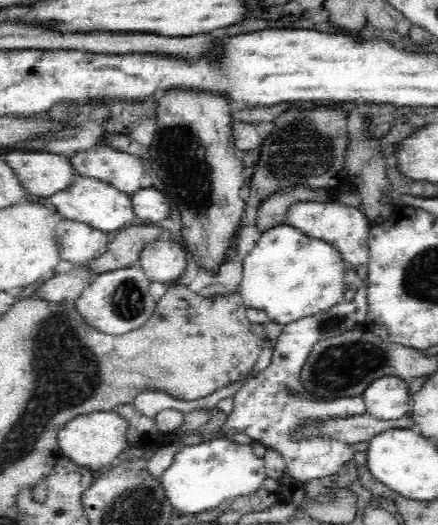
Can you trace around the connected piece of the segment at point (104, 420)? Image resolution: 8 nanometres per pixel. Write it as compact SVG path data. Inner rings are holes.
M94 410L70 418L57 431L57 443L63 456L70 458L78 467L88 467L90 471L105 471L106 467L116 465L118 456L132 445L129 440L129 424L113 410Z

